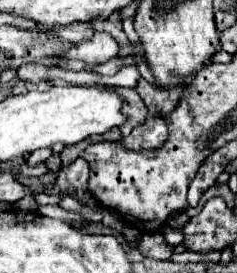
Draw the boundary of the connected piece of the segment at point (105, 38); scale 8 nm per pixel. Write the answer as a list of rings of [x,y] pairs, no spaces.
[[[94,33],[90,39],[74,43],[60,57],[62,59],[80,59],[84,63],[104,63],[110,57],[118,55],[118,43],[108,33]]]

